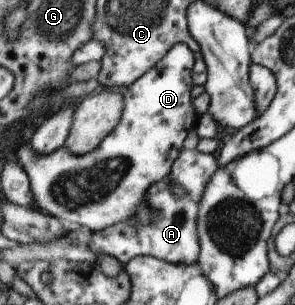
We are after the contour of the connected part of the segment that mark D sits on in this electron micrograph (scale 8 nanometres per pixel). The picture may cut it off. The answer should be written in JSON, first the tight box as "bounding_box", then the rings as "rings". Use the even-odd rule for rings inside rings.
{"bounding_box":[16,43,199,233],"rings":[[[185,43],[175,45],[169,54],[149,73],[144,74],[133,86],[128,87],[125,96],[125,110],[118,127],[92,153],[83,156],[72,155],[66,148],[44,157],[36,155],[29,143],[16,151],[18,162],[24,166],[31,179],[34,197],[42,212],[56,216],[68,225],[80,225],[96,233],[118,223],[135,221],[148,225],[152,216],[148,192],[154,184],[169,178],[174,162],[185,147],[190,130],[196,128],[199,118],[192,105],[190,90],[194,85],[193,69],[195,55]]]}

